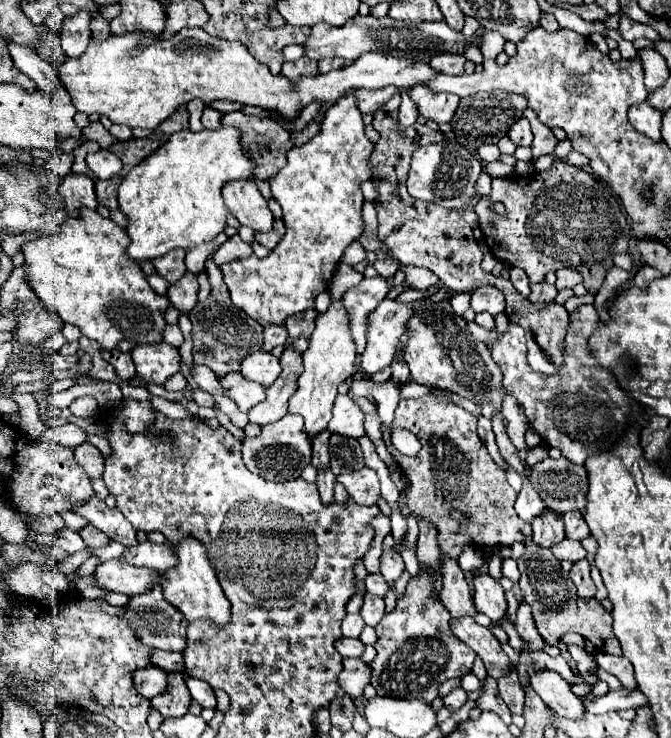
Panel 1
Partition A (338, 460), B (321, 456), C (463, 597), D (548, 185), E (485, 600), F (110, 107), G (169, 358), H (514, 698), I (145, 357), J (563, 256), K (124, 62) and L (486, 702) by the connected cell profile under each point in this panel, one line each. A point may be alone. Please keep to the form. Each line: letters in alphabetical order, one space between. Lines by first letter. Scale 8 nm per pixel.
A
B
C
D J
E
F K
G I
H
L

